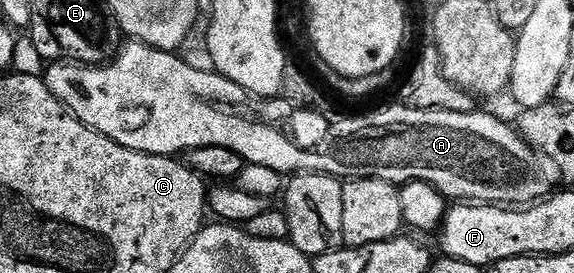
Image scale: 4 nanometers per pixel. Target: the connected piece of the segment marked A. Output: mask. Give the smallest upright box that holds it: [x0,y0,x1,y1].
[43,40,558,207]

